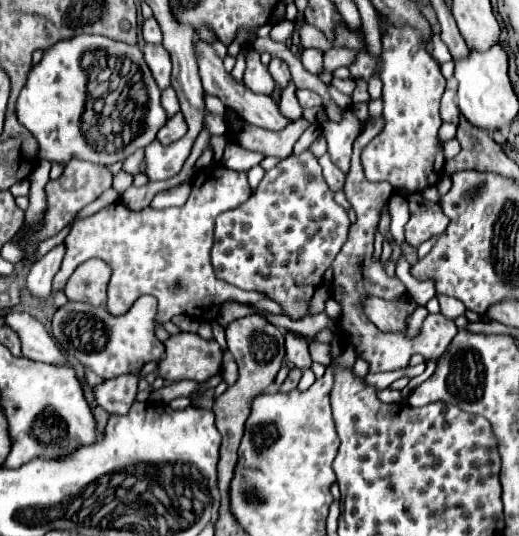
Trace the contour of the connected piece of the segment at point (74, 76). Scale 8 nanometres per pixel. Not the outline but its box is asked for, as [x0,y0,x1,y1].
[17,34,167,164]

